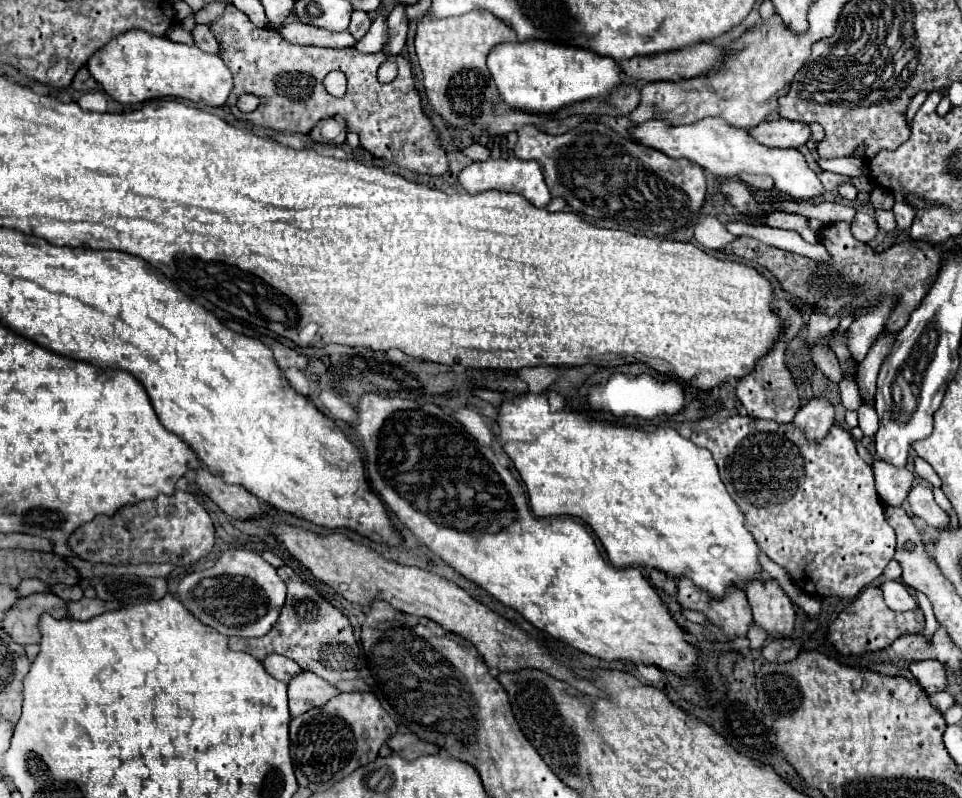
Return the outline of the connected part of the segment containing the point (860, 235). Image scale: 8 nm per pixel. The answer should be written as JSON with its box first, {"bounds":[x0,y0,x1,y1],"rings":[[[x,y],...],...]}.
{"bounds":[851,212,877,242],"rings":[[[857,212],[855,220],[851,222],[851,232],[857,240],[869,242],[877,234],[877,222],[869,212]]]}

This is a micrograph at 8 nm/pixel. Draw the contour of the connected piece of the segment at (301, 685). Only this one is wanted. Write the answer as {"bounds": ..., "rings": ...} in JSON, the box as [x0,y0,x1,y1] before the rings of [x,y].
{"bounds":[289,672,339,718],"rings":[[[301,672],[293,682],[289,682],[289,710],[295,718],[297,714],[305,714],[315,706],[325,706],[331,698],[339,694],[339,688],[329,684],[325,678],[313,672]]]}

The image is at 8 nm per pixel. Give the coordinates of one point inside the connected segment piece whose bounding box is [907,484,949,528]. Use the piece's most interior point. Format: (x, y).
(923, 504)

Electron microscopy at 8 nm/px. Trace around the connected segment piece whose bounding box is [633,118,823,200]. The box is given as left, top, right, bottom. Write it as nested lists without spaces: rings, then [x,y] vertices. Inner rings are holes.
[[[703,118],[685,126],[665,126],[665,122],[647,122],[645,126],[633,126],[633,136],[641,144],[657,148],[659,152],[671,158],[685,158],[697,162],[703,170],[719,178],[739,178],[743,172],[767,174],[773,178],[775,190],[787,194],[793,200],[813,200],[823,194],[821,180],[807,166],[805,156],[799,150],[763,146],[747,130],[729,128],[729,124],[721,122],[721,118]]]

